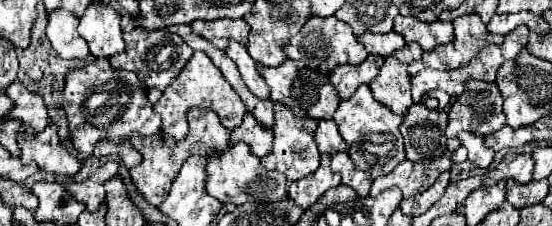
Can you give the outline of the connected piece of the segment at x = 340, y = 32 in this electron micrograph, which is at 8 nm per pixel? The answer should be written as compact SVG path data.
M311 17L305 23L305 29L301 29L297 37L291 37L285 53L291 61L305 65L307 69L319 69L319 73L331 73L335 65L361 65L367 59L367 51L357 41L351 27L337 17Z

